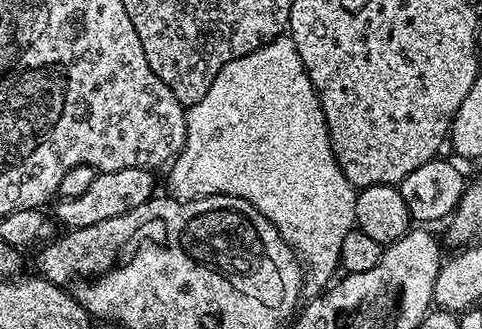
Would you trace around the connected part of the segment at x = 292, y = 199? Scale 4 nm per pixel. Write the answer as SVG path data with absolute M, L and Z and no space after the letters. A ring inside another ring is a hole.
M291 36L276 37L250 55L226 63L218 71L218 79L210 83L210 91L198 103L187 106L184 118L188 135L184 148L167 170L167 196L178 201L197 201L214 195L246 199L274 223L302 262L303 296L319 297L340 269L342 239L356 224L354 203L358 190L348 182L334 155L320 100Z

